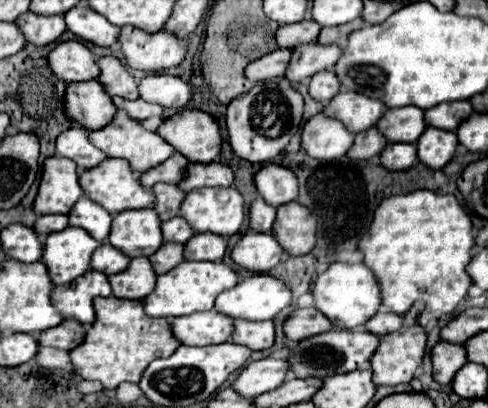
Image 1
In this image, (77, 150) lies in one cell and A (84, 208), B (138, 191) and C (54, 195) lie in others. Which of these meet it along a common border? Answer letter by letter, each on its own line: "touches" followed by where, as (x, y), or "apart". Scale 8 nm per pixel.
A: apart
B: touches (94, 166)
C: touches (69, 159)

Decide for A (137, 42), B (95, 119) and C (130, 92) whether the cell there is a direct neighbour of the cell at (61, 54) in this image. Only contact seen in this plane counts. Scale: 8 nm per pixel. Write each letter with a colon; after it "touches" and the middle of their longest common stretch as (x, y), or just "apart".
A: apart
B: touches (81, 81)
C: touches (98, 67)

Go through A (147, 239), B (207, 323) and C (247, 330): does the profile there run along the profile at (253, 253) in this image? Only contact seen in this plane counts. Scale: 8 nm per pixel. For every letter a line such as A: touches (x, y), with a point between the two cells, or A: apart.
A: apart
B: apart
C: apart

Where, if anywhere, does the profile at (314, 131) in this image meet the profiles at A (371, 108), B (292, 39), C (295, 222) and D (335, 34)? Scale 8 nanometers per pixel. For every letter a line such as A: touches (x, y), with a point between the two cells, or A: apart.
A: touches (339, 120)
B: apart
C: apart
D: apart

